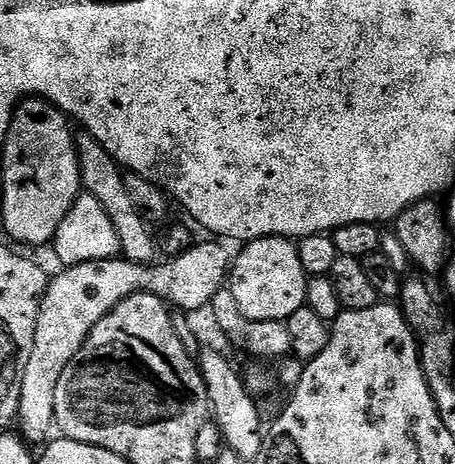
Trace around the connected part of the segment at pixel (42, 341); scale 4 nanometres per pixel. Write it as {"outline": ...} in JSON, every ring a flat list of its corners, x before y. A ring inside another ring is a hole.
{"outline":[[194,243,184,254,170,259,173,260,170,264,161,264,162,262,154,263,152,266,134,264,124,258,96,260,66,267,61,270,65,272,59,273,58,276,54,275,50,279,49,289,45,292,45,298,41,304,41,314,37,319,37,333,35,334,37,346,33,349,31,358,27,362,27,370,23,374,21,401,17,407,19,424,21,420,20,435,30,445,36,446,41,443,44,445,50,439,49,431,52,433,55,428,55,390,59,386,59,378,73,363,79,350,85,345,85,339,91,334,93,327,104,316,111,314,111,310,115,310,115,306,119,306,129,296,134,296,137,292,149,292,174,309,182,308,180,311,185,314,210,307,216,292,226,287,227,277,231,272,231,256,228,256,217,244,196,244]]}

